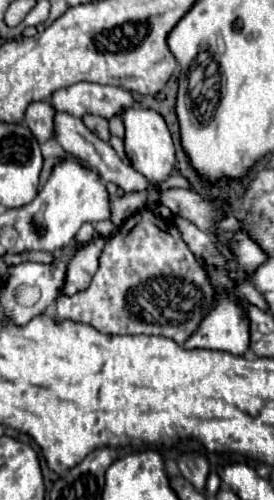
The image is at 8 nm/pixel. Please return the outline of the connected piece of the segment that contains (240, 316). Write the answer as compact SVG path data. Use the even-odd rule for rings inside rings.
M205 268L205 272L209 274L211 282L221 292L219 292L219 296L215 300L215 308L207 314L207 318L201 322L201 326L197 328L197 332L183 344L183 348L209 348L209 350L223 350L223 352L231 352L231 354L245 354L249 350L247 316L243 312L243 306L235 298L235 286L227 278L227 274L221 272L221 270L217 270L217 268Z

